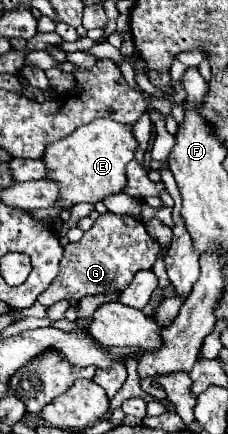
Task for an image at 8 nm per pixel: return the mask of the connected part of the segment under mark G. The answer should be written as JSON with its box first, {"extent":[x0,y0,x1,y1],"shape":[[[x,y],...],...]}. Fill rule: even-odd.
{"extent":[38,213,160,307],"shape":[[[116,213],[100,215],[78,243],[68,243],[64,247],[59,263],[60,273],[54,283],[38,297],[38,303],[44,307],[50,307],[58,301],[78,305],[86,295],[120,293],[132,283],[138,271],[154,267],[158,251],[160,245],[148,235],[140,219]]]}

